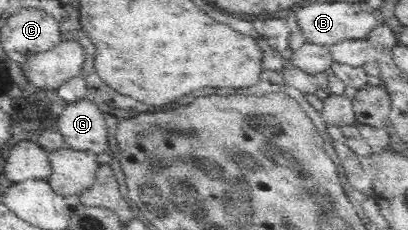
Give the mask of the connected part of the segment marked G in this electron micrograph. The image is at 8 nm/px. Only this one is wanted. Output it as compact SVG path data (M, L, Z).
M90 99L67 104L53 129L61 132L65 147L96 156L108 151L105 118L99 106Z

